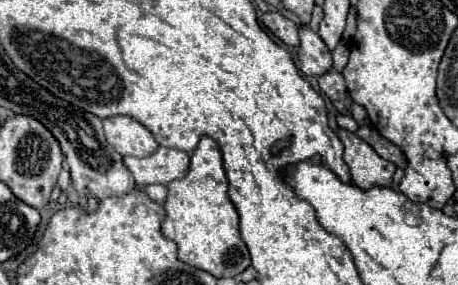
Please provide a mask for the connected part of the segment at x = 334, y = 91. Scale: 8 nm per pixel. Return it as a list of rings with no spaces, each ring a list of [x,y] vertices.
[[[328,70],[326,74],[320,76],[318,84],[320,84],[320,90],[330,100],[344,100],[346,98],[346,82],[344,82],[344,76],[340,72]]]

